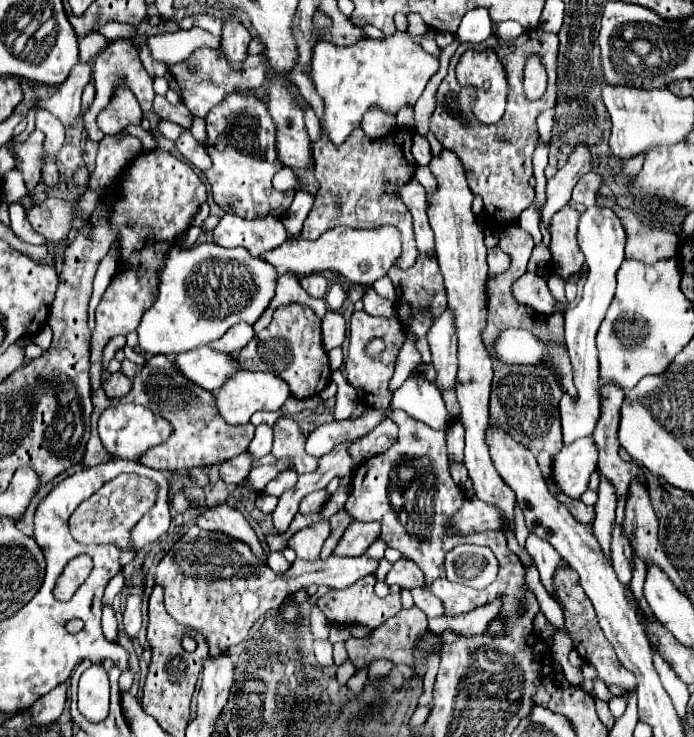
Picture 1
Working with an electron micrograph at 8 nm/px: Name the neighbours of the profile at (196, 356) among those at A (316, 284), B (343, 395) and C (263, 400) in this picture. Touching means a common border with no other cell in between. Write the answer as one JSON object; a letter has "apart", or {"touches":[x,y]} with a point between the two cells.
{"A":"apart","B":"apart","C":{"touches":[228,380]}}

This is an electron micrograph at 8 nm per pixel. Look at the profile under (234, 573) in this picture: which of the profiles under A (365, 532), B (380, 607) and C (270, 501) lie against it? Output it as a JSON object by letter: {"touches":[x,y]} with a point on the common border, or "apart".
{"A":{"touches":[348,556]},"B":{"touches":[352,583]},"C":"apart"}

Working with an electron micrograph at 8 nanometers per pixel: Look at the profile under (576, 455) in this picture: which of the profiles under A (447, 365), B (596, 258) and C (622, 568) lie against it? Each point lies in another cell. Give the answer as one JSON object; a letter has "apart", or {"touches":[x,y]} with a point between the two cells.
{"A":"apart","B":{"touches":[577,438]},"C":"apart"}

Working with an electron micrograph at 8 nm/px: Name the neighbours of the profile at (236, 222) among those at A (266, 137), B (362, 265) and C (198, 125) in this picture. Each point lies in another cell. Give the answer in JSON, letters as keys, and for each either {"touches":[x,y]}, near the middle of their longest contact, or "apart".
{"A":{"touches":[254,218]},"B":{"touches":[273,248]},"C":"apart"}

